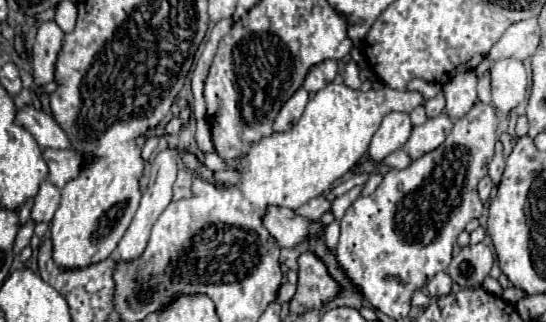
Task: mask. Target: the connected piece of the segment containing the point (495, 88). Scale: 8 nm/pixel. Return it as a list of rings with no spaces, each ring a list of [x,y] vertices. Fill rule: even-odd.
[[[496,60],[492,66],[492,104],[498,112],[510,112],[526,100],[528,74],[522,60]]]

